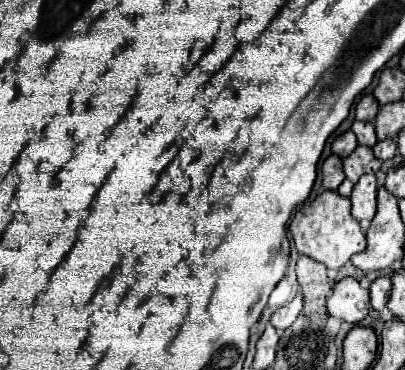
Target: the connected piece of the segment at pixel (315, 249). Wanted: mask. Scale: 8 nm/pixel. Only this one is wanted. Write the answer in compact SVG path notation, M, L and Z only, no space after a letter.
M324 191L322 195L318 195L312 203L306 203L292 219L290 223L290 233L292 233L292 241L298 249L300 255L306 255L318 263L324 263L328 269L340 269L344 267L346 261L350 261L352 255L364 251L366 247L366 235L362 233L358 221L350 215L350 199L340 197L336 191Z

